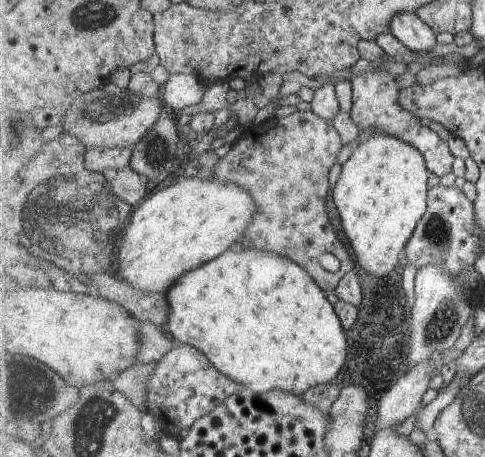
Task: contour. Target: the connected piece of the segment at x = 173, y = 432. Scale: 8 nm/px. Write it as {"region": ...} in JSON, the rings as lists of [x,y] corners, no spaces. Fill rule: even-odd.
{"region":[[[181,344],[166,354],[151,374],[146,410],[158,420],[158,424],[162,424],[166,434],[181,440],[197,420],[214,412],[240,387],[232,378],[222,374],[201,350]]]}

